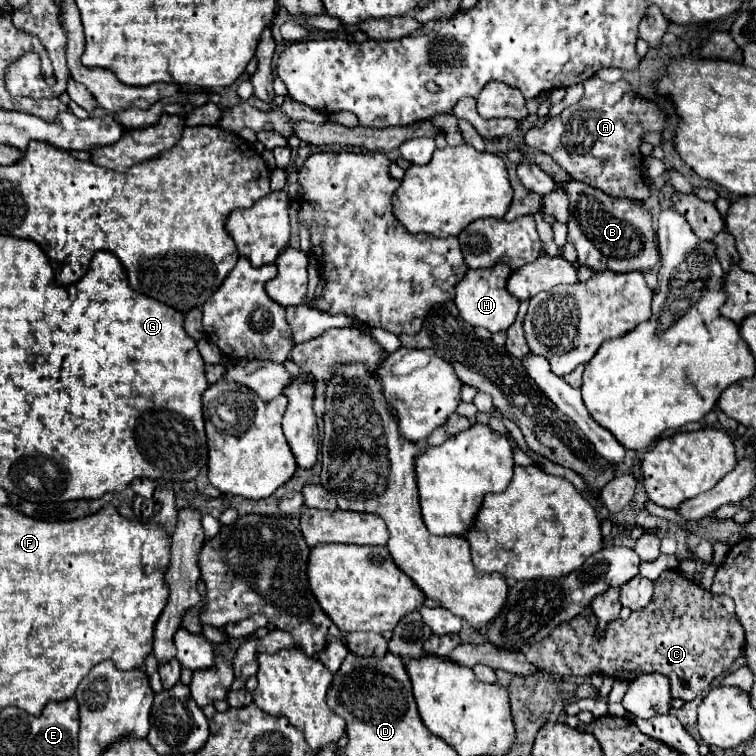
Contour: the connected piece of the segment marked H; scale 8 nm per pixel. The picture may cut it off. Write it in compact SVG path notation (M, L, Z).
M496 264L492 268L480 268L480 270L468 270L466 276L460 280L460 284L456 286L456 306L460 310L460 316L472 324L472 326L482 326L490 332L500 332L500 330L508 330L518 314L518 306L520 300L516 300L516 296L512 296L506 290L506 280L510 276L512 270L508 270L506 264Z

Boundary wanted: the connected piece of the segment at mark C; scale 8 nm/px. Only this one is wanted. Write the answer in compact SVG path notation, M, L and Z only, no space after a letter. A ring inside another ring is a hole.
M678 570L660 574L648 606L634 610L626 620L616 618L608 622L604 640L596 638L596 626L598 618L588 606L580 616L560 624L542 642L532 644L526 656L542 672L560 678L600 674L630 682L636 674L660 672L670 680L672 698L688 702L722 678L744 650L744 630L736 618L732 598L710 594Z

